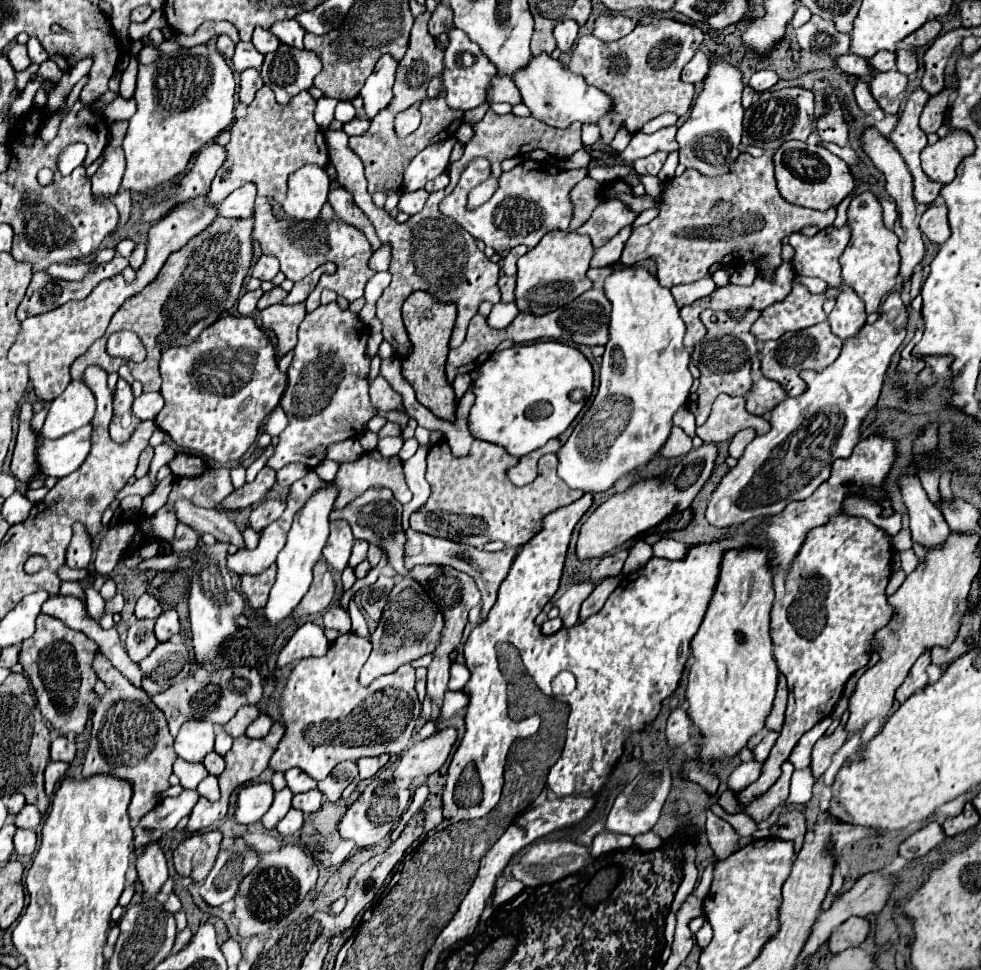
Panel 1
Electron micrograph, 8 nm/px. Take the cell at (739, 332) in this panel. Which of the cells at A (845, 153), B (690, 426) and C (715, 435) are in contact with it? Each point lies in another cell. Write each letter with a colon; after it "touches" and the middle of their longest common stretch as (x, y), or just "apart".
A: apart
B: touches (694, 416)
C: touches (713, 402)

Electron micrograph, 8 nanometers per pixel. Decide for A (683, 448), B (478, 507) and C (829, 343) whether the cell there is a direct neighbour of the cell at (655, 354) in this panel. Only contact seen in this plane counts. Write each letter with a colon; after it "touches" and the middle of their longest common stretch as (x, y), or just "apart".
A: touches (667, 440)
B: touches (564, 480)
C: apart

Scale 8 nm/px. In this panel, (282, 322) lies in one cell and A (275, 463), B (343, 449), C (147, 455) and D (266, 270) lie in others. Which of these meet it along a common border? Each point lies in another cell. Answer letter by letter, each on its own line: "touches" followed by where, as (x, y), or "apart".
A: touches (298, 329)
B: apart
C: apart
D: apart

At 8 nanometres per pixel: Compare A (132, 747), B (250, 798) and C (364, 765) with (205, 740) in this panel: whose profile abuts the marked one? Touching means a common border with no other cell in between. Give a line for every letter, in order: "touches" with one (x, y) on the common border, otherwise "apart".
A: touches (174, 748)
B: apart
C: apart

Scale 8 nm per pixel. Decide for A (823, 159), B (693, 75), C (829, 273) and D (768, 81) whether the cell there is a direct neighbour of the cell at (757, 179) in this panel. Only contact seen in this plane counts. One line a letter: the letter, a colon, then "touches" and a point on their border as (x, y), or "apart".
A: touches (778, 187)
B: apart
C: touches (792, 234)
D: apart

